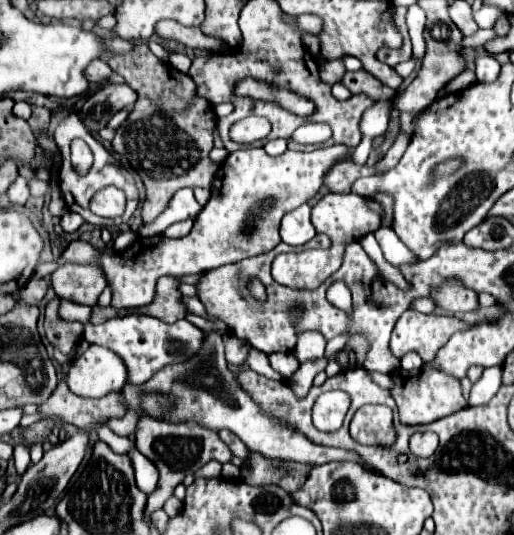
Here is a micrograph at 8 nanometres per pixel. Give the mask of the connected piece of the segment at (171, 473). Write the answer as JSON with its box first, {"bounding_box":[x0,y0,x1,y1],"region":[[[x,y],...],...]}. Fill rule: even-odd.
{"bounding_box":[137,415,233,519],"region":[[[139,415],[139,421],[137,421],[137,449],[145,457],[155,461],[155,465],[159,469],[159,485],[157,485],[157,491],[151,493],[149,499],[147,499],[145,519],[149,519],[155,509],[163,507],[163,503],[173,495],[173,489],[187,475],[187,471],[201,469],[211,459],[224,464],[225,461],[231,461],[231,457],[233,457],[229,447],[219,439],[217,431],[205,429],[197,423],[193,423],[193,425],[189,425],[189,423],[165,423],[165,421],[151,419],[149,415]]]}

